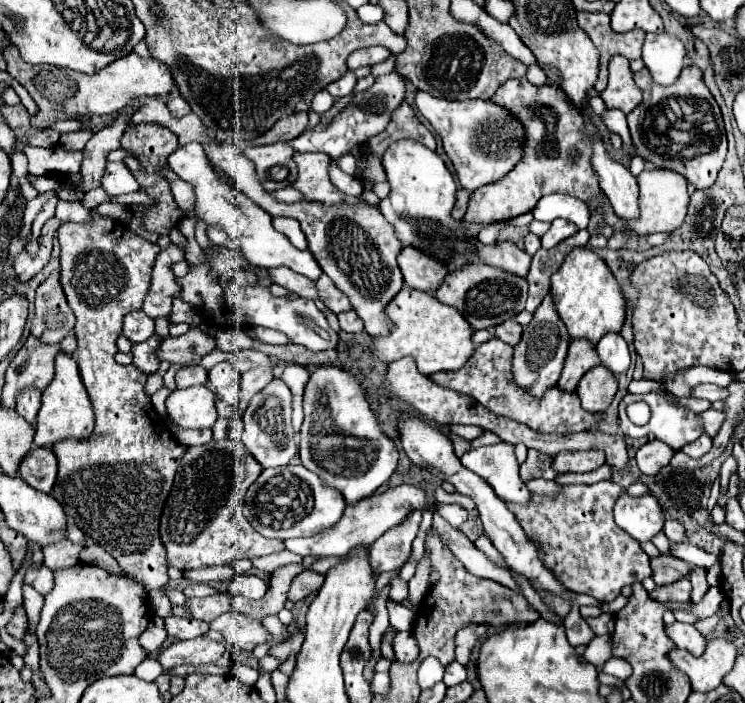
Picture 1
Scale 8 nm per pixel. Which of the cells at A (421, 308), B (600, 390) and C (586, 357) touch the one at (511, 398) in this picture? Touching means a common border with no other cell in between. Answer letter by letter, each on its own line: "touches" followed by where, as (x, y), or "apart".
A: touches (456, 369)
B: touches (583, 407)
C: touches (565, 389)

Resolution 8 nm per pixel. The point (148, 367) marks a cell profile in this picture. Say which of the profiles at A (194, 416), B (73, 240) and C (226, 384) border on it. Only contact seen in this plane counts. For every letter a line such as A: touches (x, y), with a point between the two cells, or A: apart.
A: apart
B: touches (140, 370)
C: apart

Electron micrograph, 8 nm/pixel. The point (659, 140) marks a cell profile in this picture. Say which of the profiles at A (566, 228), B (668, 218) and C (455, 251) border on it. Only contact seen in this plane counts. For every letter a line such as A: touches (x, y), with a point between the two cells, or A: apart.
A: apart
B: touches (671, 169)
C: apart

